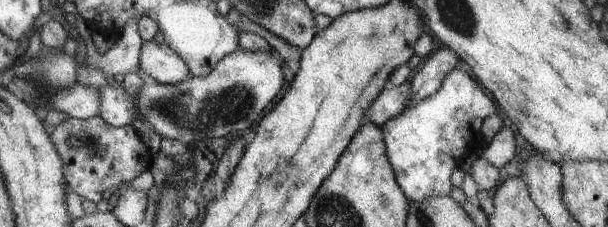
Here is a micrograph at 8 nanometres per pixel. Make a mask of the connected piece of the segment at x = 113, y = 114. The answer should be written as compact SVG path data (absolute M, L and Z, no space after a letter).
M240 49L223 57L204 77L187 78L171 84L147 80L139 90L137 100L131 98L123 85L102 86L98 114L111 126L122 127L133 125L139 110L162 138L179 139L192 149L193 143L203 138L224 136L229 139L229 132L241 132L261 118L261 112L267 110L285 84L281 68L281 59L275 50L251 52Z

